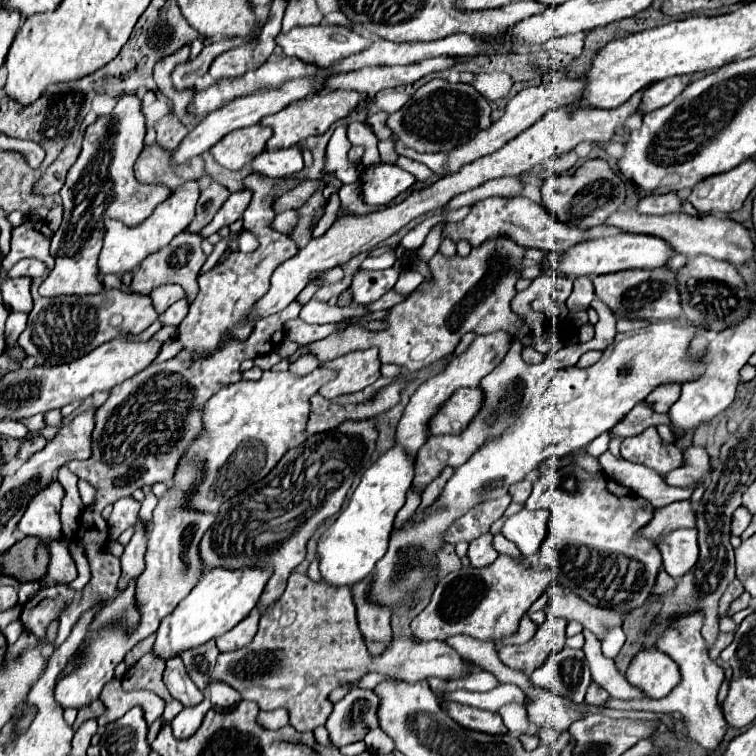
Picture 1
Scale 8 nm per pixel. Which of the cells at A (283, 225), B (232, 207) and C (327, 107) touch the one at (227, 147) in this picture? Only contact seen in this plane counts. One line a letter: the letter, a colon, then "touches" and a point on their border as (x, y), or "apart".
A: apart
B: apart
C: touches (270, 129)

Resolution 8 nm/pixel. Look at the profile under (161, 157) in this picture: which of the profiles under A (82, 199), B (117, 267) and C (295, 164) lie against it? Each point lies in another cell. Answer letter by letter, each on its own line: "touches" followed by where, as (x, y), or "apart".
A: touches (147, 183)
B: touches (186, 183)
C: apart

